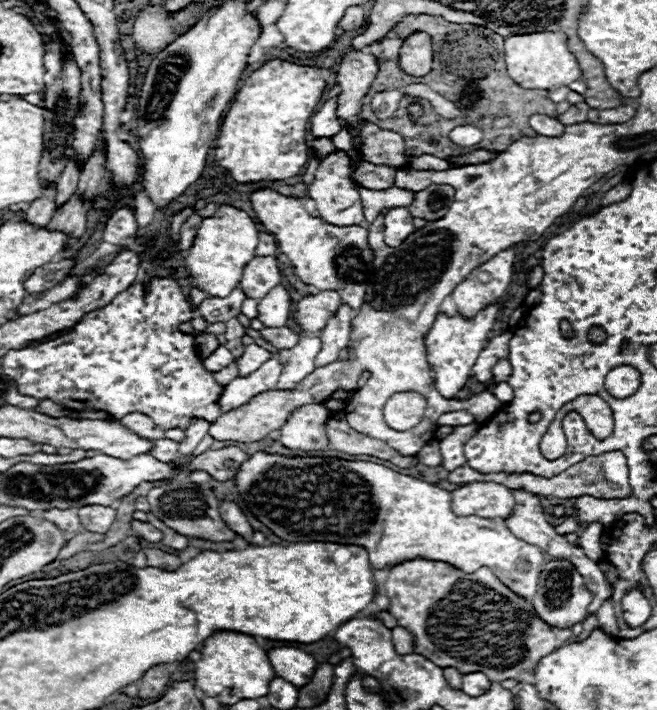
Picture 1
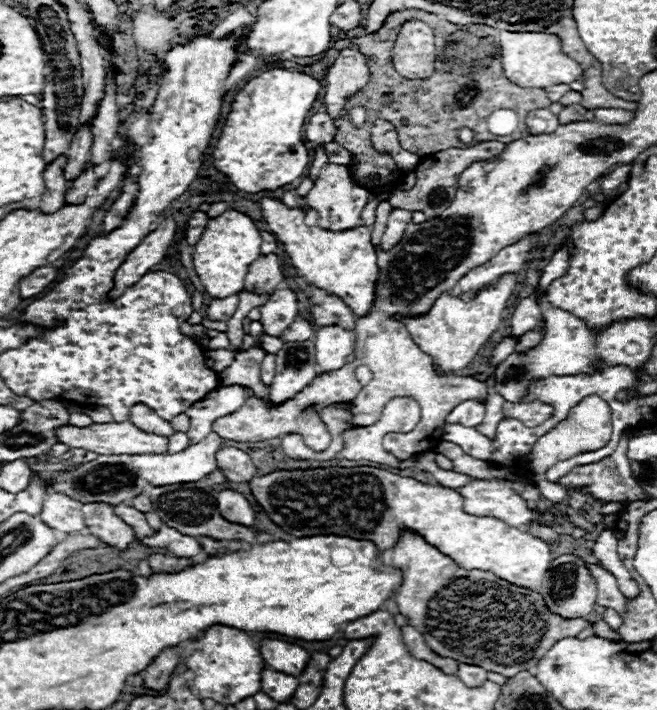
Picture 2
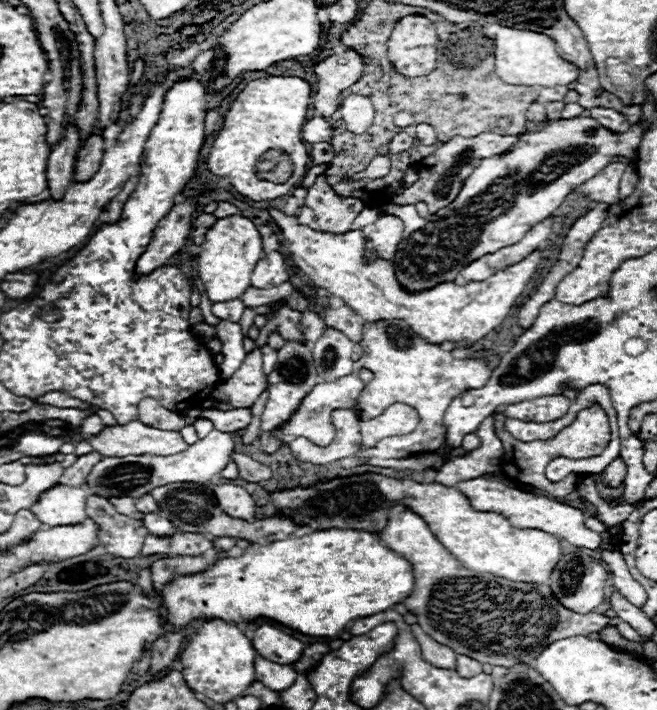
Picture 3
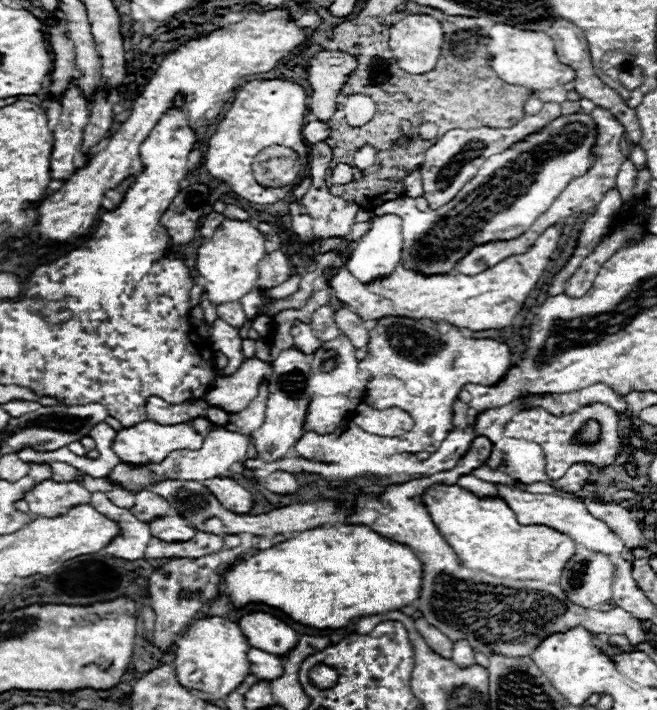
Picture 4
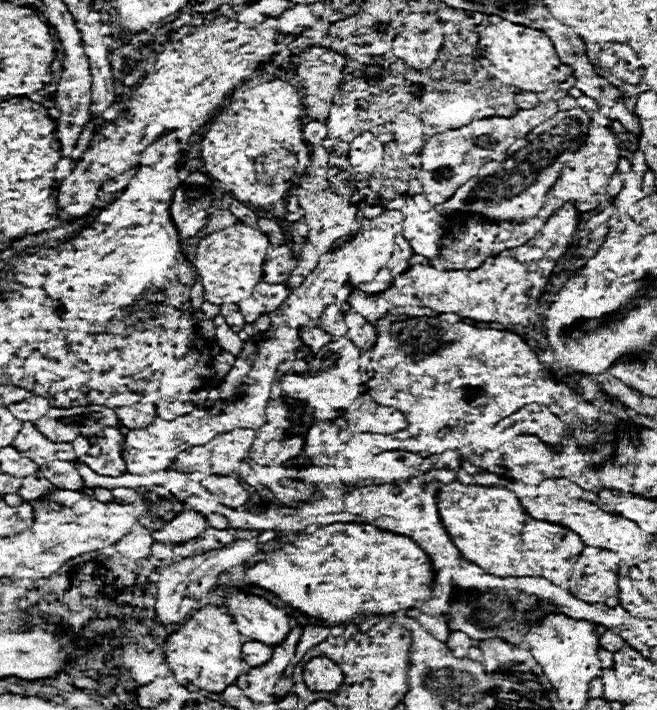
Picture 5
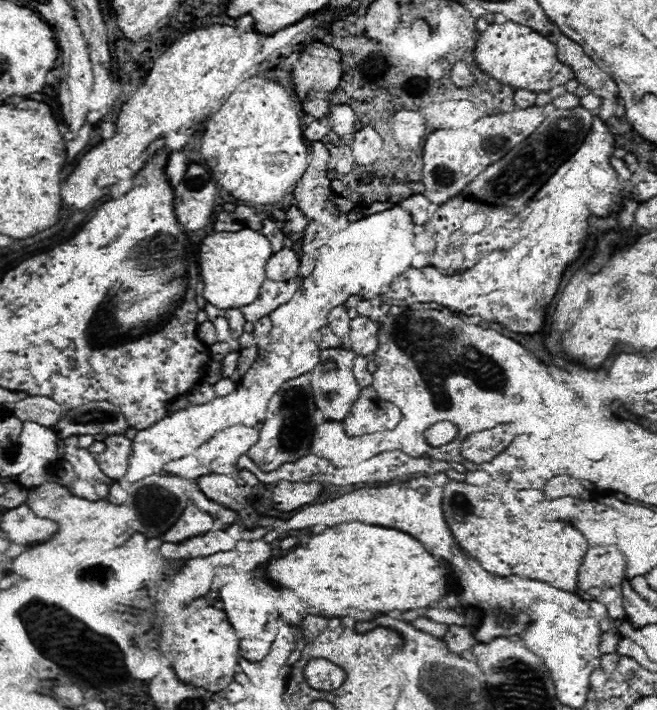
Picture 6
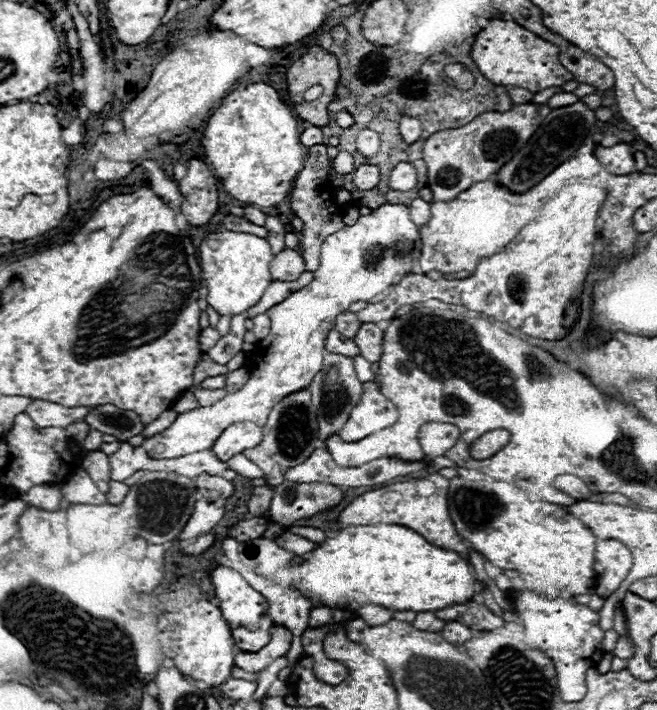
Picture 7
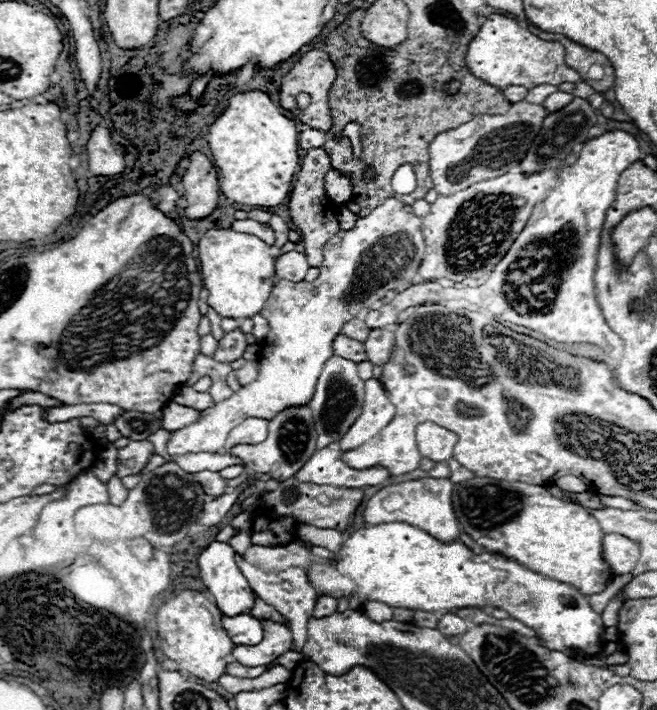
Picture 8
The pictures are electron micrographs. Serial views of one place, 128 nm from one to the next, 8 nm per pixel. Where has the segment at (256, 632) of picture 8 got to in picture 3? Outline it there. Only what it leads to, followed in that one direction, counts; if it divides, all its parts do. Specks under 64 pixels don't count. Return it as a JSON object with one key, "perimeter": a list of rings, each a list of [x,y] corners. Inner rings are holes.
{"perimeter":[[[256,656],[254,672],[256,672],[256,680],[260,680],[266,688],[270,688],[274,692],[286,690],[296,680],[296,672],[292,670],[292,666],[282,666],[282,664],[270,662],[262,656]]]}

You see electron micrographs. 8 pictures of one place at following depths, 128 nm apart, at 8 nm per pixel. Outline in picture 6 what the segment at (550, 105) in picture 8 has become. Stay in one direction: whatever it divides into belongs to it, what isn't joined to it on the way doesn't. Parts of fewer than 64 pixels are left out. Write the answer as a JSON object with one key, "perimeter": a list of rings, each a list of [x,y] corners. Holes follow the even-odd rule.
{"perimeter":[[[566,92],[564,96],[558,96],[554,102],[552,102],[552,106],[554,108],[576,108],[578,106],[578,96],[574,96],[574,94],[570,94],[570,92]]]}

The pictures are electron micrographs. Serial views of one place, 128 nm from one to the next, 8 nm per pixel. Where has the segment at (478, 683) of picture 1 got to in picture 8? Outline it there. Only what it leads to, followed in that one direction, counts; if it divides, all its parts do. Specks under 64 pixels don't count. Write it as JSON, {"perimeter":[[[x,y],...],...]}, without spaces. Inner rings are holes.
{"perimeter":[[[444,612],[436,626],[444,636],[462,636],[468,630],[468,622],[456,612]]]}

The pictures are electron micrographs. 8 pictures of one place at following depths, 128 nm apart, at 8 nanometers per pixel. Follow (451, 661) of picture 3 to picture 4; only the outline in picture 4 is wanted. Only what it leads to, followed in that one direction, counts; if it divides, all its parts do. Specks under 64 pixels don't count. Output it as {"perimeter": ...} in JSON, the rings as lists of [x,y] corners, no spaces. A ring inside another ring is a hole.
{"perimeter":[[[424,624],[424,628],[420,628],[424,640],[434,648],[434,652],[450,658],[452,654],[452,640],[448,640],[438,628],[432,628],[430,624]]]}

